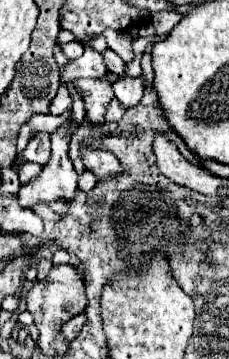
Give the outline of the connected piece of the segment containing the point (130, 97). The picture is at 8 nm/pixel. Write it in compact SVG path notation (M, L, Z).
M136 76L136 78L118 78L114 82L114 96L120 100L122 106L130 108L130 106L136 106L144 94L144 86L146 86L146 80L144 76Z

